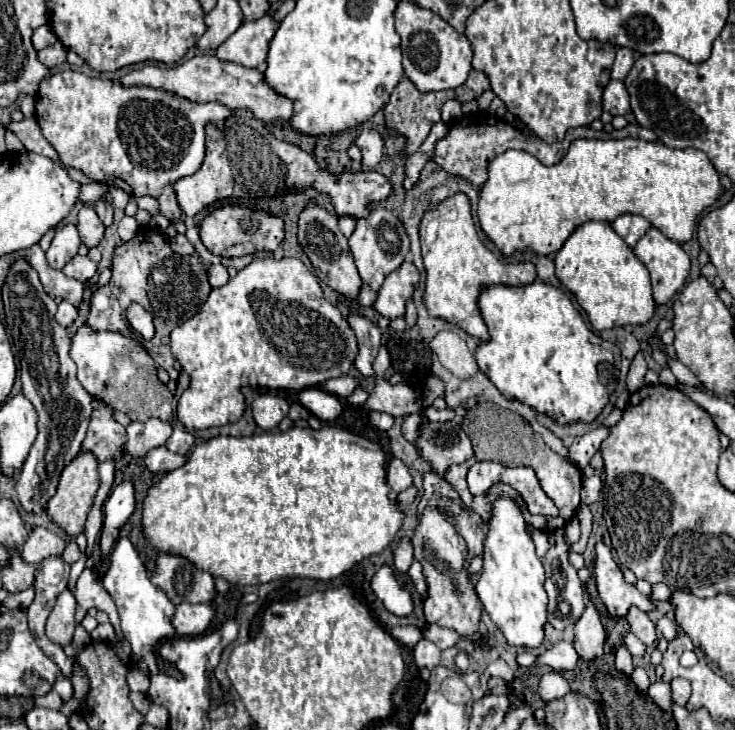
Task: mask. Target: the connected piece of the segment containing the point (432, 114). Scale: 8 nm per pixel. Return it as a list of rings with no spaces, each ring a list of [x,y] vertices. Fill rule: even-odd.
[[[408,77],[400,79],[400,83],[396,85],[396,89],[390,95],[390,101],[384,107],[384,119],[390,129],[390,135],[406,137],[406,153],[408,155],[416,153],[418,147],[422,145],[422,141],[428,137],[432,125],[442,121],[440,109],[448,99],[458,99],[458,91],[450,89],[450,91],[438,91],[438,93],[422,93],[416,89],[416,85]]]

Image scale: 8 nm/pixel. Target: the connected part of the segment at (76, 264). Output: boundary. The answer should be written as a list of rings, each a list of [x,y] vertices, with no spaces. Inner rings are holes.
[[[74,255],[64,267],[62,267],[62,273],[72,277],[72,279],[78,279],[78,281],[88,281],[94,273],[96,273],[96,263],[92,263],[88,257],[82,257],[82,255]]]

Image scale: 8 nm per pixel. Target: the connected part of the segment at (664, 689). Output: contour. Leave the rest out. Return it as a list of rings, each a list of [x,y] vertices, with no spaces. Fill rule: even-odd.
[[[656,681],[654,685],[650,685],[648,689],[648,697],[666,713],[672,713],[672,693],[670,693],[670,685],[664,681]]]

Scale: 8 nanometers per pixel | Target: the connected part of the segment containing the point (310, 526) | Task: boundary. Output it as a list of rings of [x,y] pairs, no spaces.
[[[324,425],[320,431],[314,431],[310,427],[292,427],[288,431],[270,431],[270,433],[260,433],[254,437],[214,437],[208,439],[200,445],[194,447],[190,453],[188,461],[174,469],[168,471],[160,481],[156,481],[146,497],[144,497],[144,513],[142,513],[142,531],[148,543],[160,551],[160,553],[170,553],[170,555],[180,555],[186,557],[196,565],[198,571],[210,573],[212,577],[222,577],[228,583],[238,583],[238,585],[262,585],[274,579],[284,579],[284,577],[308,577],[308,579],[320,579],[320,581],[330,581],[344,571],[348,571],[354,563],[380,553],[386,549],[392,541],[398,529],[402,527],[404,515],[398,511],[398,503],[392,503],[388,499],[388,481],[386,481],[386,469],[384,469],[384,453],[382,449],[350,431],[344,431],[336,425]]]

